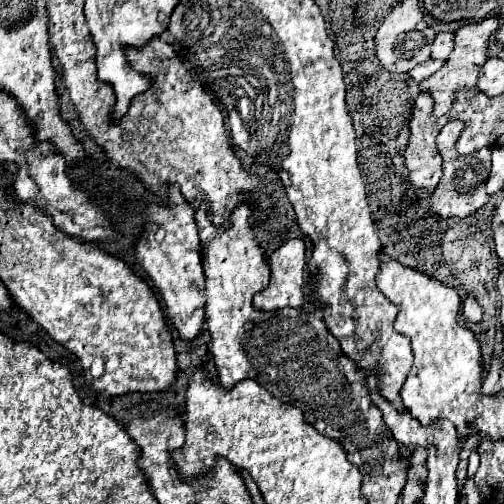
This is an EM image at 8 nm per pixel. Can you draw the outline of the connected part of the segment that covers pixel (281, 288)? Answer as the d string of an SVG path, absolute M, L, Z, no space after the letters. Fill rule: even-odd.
M288 239L284 241L268 259L272 275L270 283L264 291L254 295L254 307L262 311L274 311L282 307L302 307L306 301L306 287L310 283L310 271L308 271L308 261L306 261L306 245L302 239Z

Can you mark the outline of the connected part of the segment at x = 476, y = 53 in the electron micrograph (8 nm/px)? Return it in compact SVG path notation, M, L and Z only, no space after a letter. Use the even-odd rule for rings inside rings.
M488 17L478 23L468 23L456 31L456 47L454 47L452 55L448 57L446 65L440 71L436 71L436 75L432 75L420 83L420 89L430 91L434 97L434 117L442 117L444 113L448 113L452 109L456 91L464 91L464 87L476 87L476 79L480 75L484 61L488 59L490 41L494 39L498 27L500 27L500 17Z

